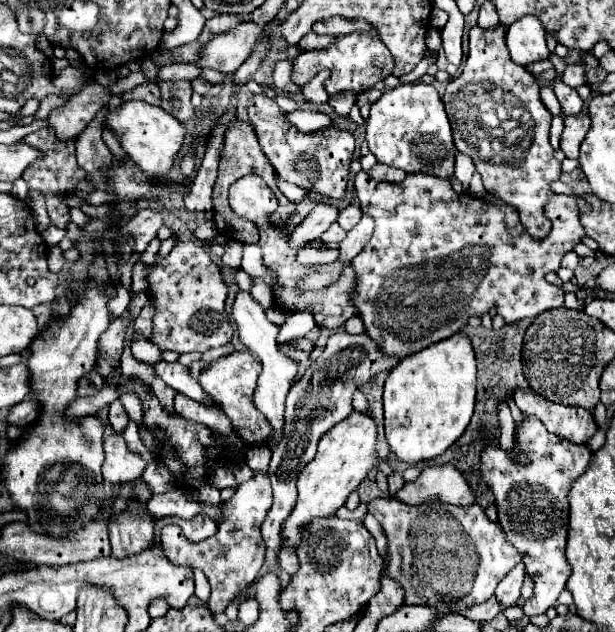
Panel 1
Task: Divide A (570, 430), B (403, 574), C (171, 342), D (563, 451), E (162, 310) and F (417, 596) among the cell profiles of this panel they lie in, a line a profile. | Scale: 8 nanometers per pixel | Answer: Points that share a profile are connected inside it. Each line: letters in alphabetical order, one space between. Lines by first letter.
A
B F
C E
D

